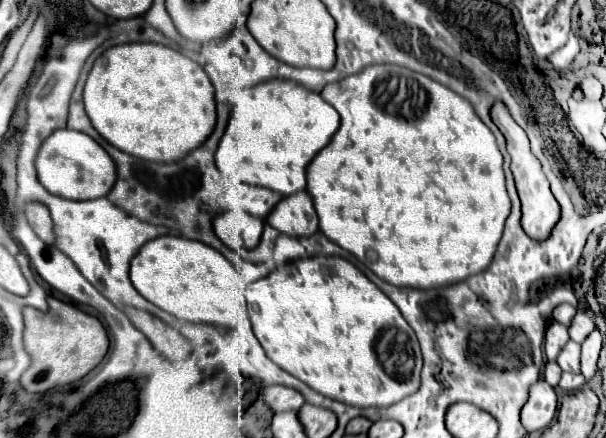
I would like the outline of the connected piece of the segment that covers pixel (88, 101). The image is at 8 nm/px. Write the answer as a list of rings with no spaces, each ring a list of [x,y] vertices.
[[[122,44],[108,48],[92,66],[84,86],[86,114],[98,134],[118,150],[148,162],[176,162],[208,140],[216,124],[214,88],[200,64],[162,44]]]

